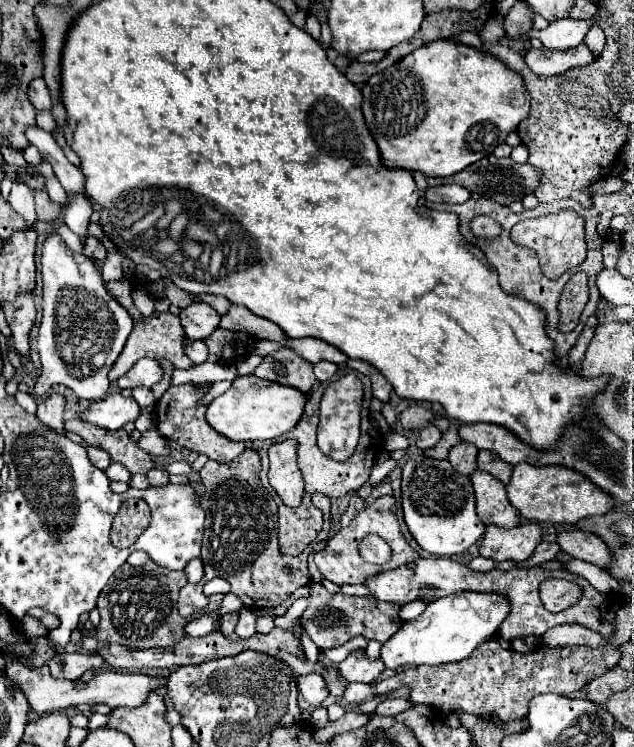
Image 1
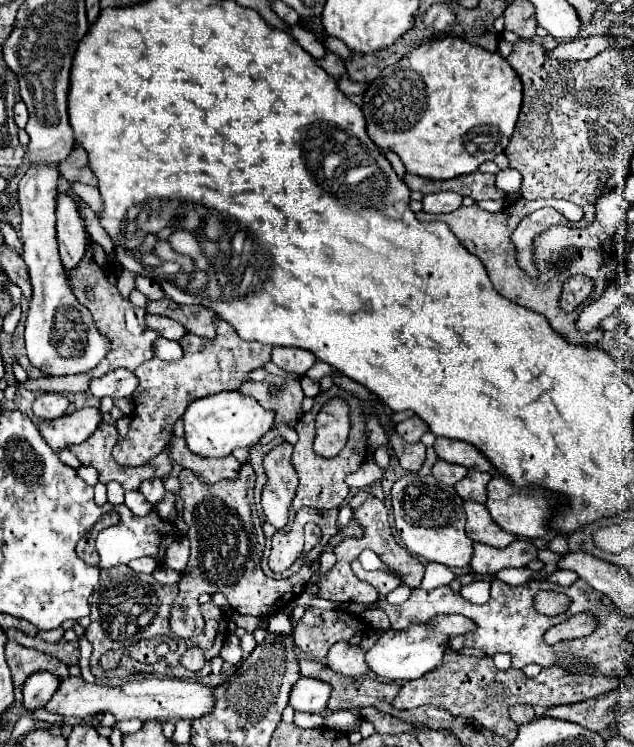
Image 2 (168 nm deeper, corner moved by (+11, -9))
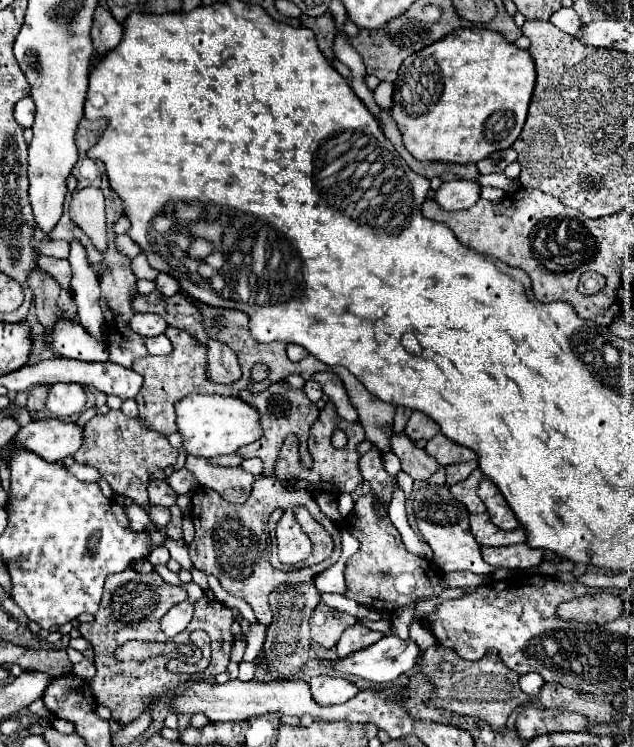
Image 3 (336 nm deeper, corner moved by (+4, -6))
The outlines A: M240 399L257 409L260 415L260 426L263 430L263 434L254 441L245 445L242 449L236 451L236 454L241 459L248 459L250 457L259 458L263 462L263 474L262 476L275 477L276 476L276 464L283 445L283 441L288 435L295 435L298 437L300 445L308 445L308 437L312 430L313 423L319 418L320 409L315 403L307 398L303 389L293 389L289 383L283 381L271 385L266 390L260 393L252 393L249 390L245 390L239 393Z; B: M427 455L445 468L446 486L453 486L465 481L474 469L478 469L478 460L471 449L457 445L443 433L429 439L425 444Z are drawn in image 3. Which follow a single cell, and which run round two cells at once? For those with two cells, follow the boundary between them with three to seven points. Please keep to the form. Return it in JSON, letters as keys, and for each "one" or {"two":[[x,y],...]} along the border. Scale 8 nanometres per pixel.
{"A":"one","B":{"two":[[476,460],[455,462],[444,467]]}}

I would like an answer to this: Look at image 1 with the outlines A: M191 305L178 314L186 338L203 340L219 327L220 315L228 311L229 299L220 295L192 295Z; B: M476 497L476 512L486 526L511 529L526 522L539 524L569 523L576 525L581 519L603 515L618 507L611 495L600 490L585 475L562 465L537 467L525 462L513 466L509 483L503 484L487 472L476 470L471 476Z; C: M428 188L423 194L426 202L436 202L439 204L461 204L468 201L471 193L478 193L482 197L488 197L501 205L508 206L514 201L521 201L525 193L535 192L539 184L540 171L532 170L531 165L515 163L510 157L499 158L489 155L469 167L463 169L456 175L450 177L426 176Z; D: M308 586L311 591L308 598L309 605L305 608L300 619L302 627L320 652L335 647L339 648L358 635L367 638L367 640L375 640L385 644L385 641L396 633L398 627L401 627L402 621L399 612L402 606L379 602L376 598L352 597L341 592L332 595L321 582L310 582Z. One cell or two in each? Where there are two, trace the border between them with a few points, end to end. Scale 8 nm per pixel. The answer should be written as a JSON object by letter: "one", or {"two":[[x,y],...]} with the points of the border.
{"A":{"two":[[192,302],[202,301],[220,314]]},"B":{"two":[[506,484],[506,498],[523,520]]},"C":{"two":[[428,186],[458,183],[471,192]]},"D":"one"}

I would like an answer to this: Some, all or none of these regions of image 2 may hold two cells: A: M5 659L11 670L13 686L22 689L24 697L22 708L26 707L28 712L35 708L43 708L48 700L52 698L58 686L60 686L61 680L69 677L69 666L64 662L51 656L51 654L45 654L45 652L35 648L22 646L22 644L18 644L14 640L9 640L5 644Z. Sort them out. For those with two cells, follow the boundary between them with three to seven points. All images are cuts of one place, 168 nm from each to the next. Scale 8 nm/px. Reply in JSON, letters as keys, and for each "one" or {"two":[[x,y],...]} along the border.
{"A":{"two":[[61,679],[48,670],[35,671],[23,682],[21,688]]}}

